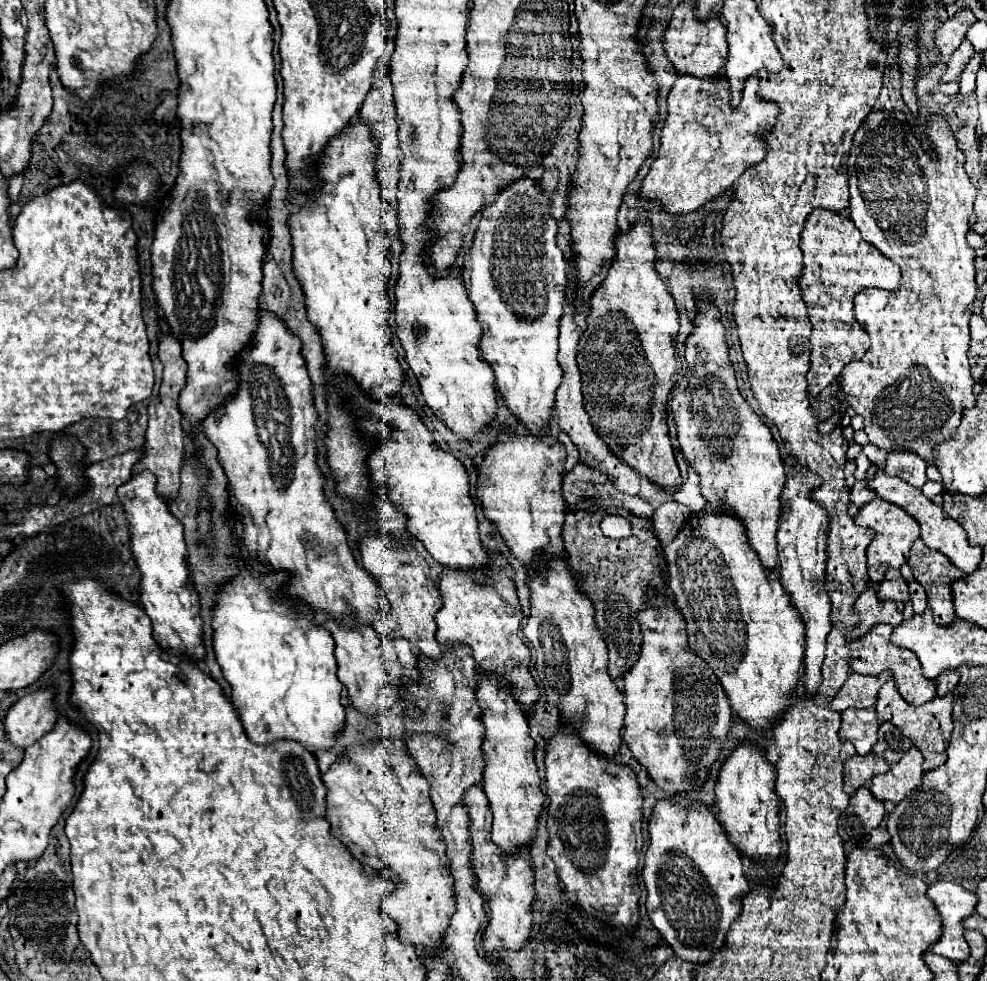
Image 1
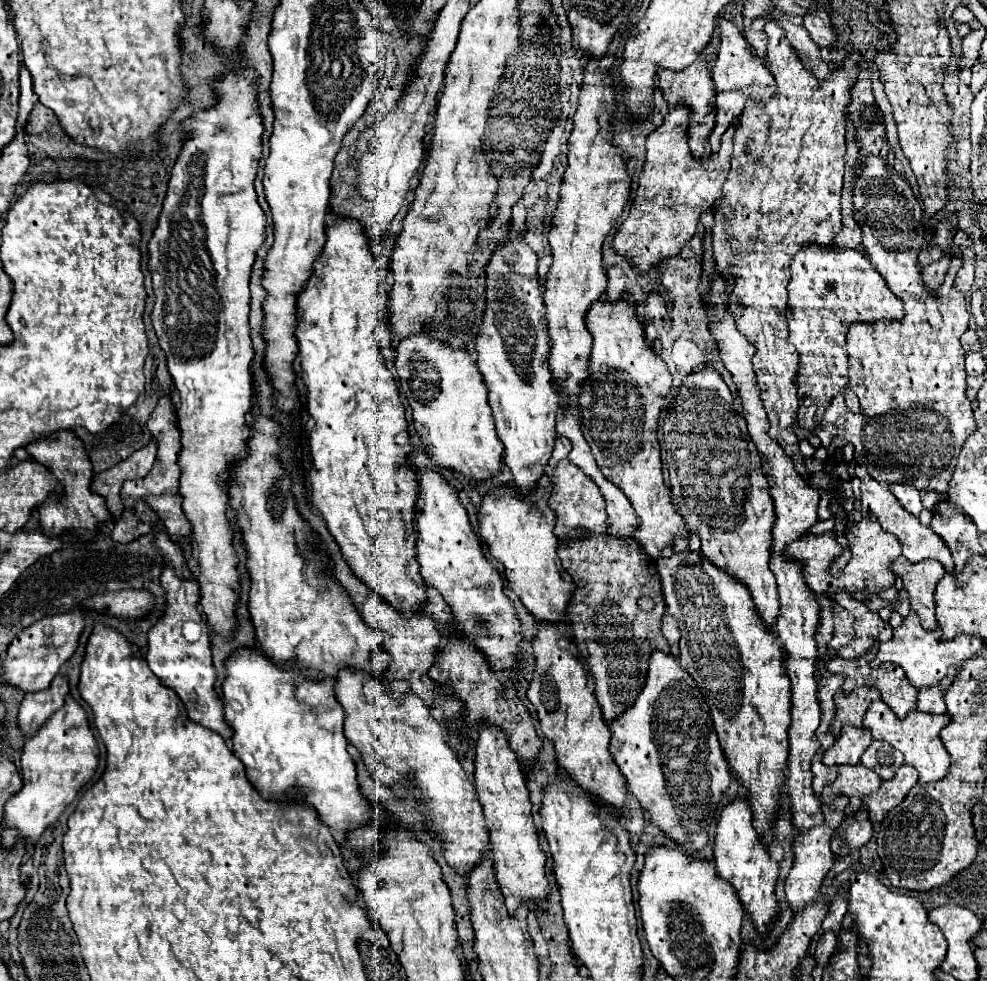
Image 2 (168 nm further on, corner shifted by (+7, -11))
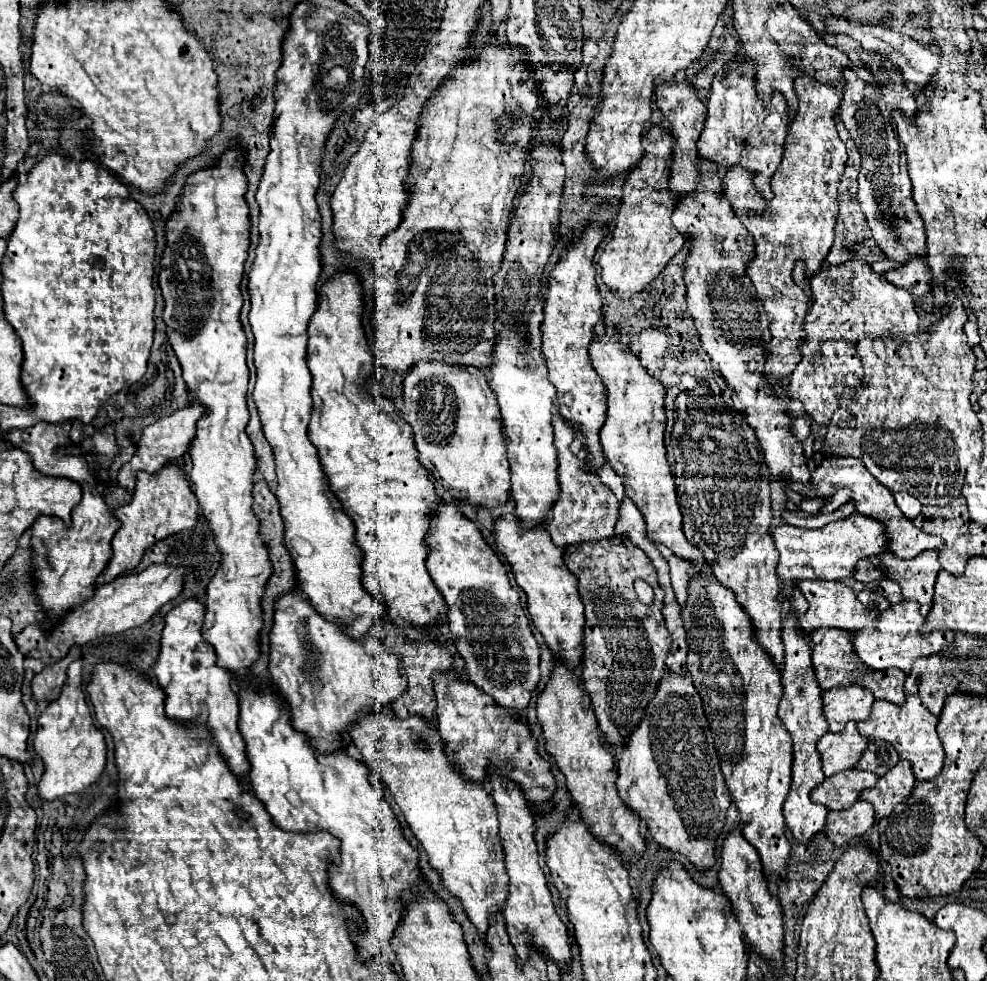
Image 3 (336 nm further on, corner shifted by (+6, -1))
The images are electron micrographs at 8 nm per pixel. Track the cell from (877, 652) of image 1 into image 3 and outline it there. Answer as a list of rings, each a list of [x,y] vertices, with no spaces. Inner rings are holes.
[[[820,627],[811,634],[813,638],[813,668],[817,682],[821,690],[831,690],[835,686],[849,686],[849,682],[855,682],[871,692],[875,692],[875,698],[889,700],[893,704],[903,704],[905,702],[905,674],[899,670],[873,670],[864,665],[853,650],[851,633],[833,627]]]

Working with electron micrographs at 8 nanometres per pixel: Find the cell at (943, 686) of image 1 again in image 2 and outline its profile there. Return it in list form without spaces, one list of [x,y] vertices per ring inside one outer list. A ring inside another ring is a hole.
[[[946,676],[934,688],[920,688],[918,690],[918,700],[916,700],[916,710],[930,712],[930,714],[946,714],[944,694],[950,688],[950,684],[952,684],[952,678]]]

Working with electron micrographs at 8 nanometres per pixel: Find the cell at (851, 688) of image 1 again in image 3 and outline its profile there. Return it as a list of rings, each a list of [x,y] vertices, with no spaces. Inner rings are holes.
[[[851,684],[845,688],[831,688],[823,694],[823,710],[831,732],[841,732],[849,720],[861,722],[871,714],[875,696],[871,690]]]

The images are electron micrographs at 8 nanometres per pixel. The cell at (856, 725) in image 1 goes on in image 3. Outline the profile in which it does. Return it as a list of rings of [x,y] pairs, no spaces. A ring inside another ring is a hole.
[[[847,722],[845,730],[839,734],[827,732],[817,744],[825,776],[833,776],[841,770],[855,768],[855,764],[867,750],[867,744],[869,738],[857,732],[855,722]]]

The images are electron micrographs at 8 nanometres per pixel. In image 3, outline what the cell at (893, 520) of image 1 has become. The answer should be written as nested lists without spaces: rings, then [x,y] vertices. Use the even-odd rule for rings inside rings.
[[[853,512],[851,516],[829,522],[823,528],[797,528],[791,524],[779,524],[771,528],[773,542],[779,550],[779,564],[777,564],[777,576],[781,580],[845,580],[853,578],[855,564],[859,560],[879,558],[887,546],[887,532],[885,524],[867,518],[859,512]]]

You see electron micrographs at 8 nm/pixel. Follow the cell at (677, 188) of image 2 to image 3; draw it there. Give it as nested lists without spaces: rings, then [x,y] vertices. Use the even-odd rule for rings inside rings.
[[[653,126],[645,134],[643,144],[645,154],[629,174],[623,188],[623,204],[611,230],[613,238],[605,244],[599,258],[603,282],[617,290],[619,298],[629,298],[631,294],[641,292],[685,244],[685,234],[679,234],[671,222],[671,214],[681,198],[681,194],[675,194],[669,188],[675,138],[669,128]]]

